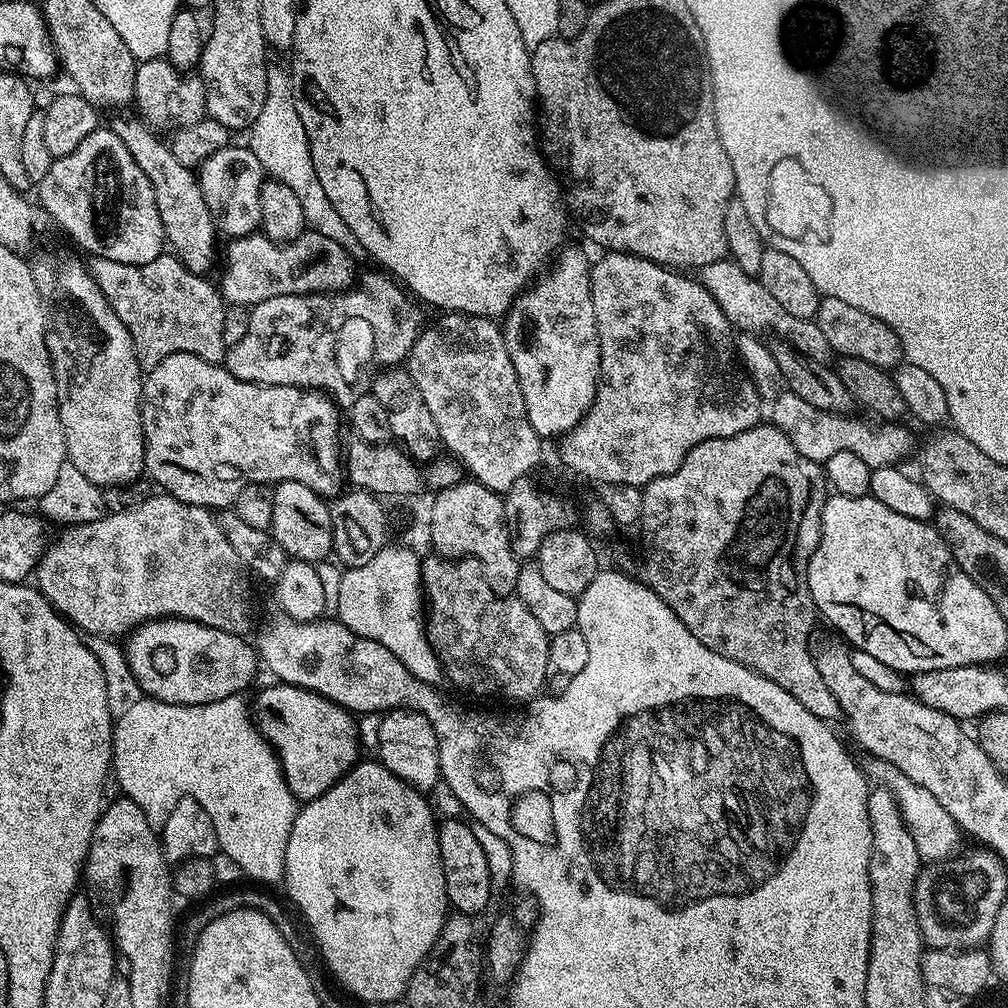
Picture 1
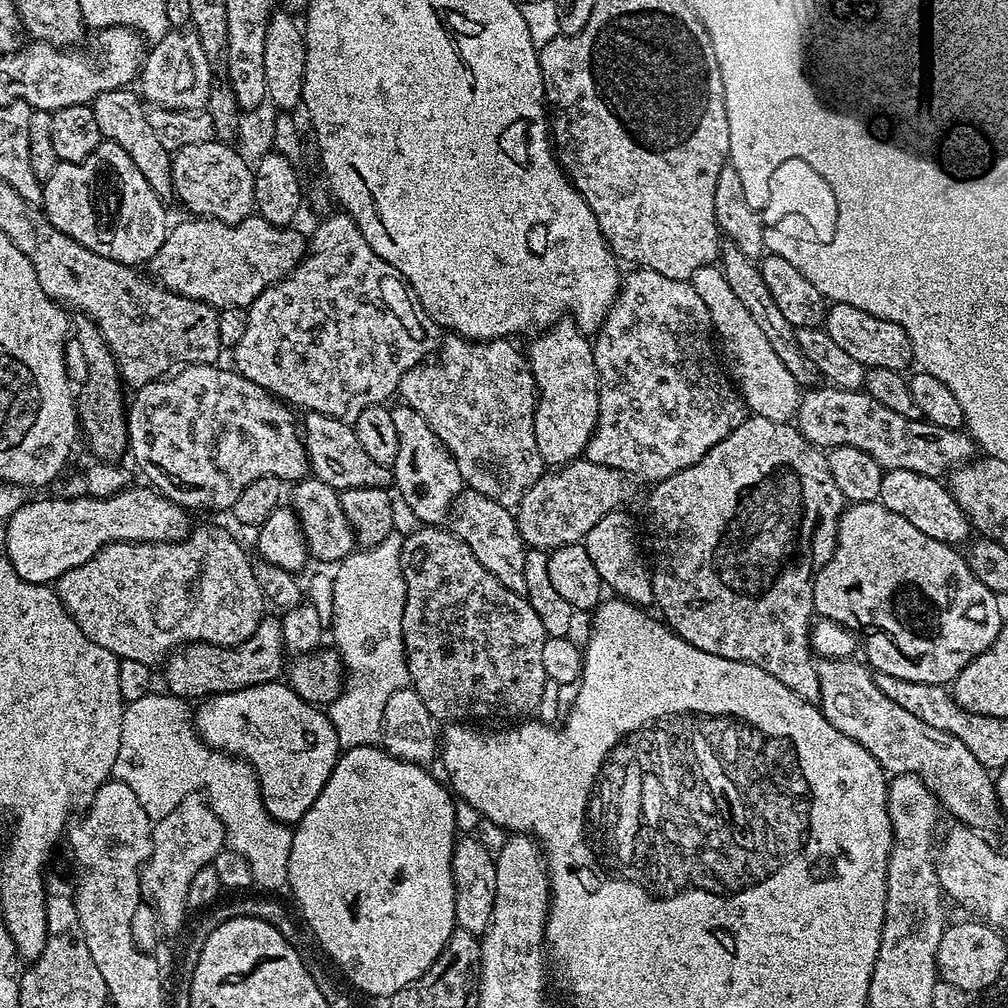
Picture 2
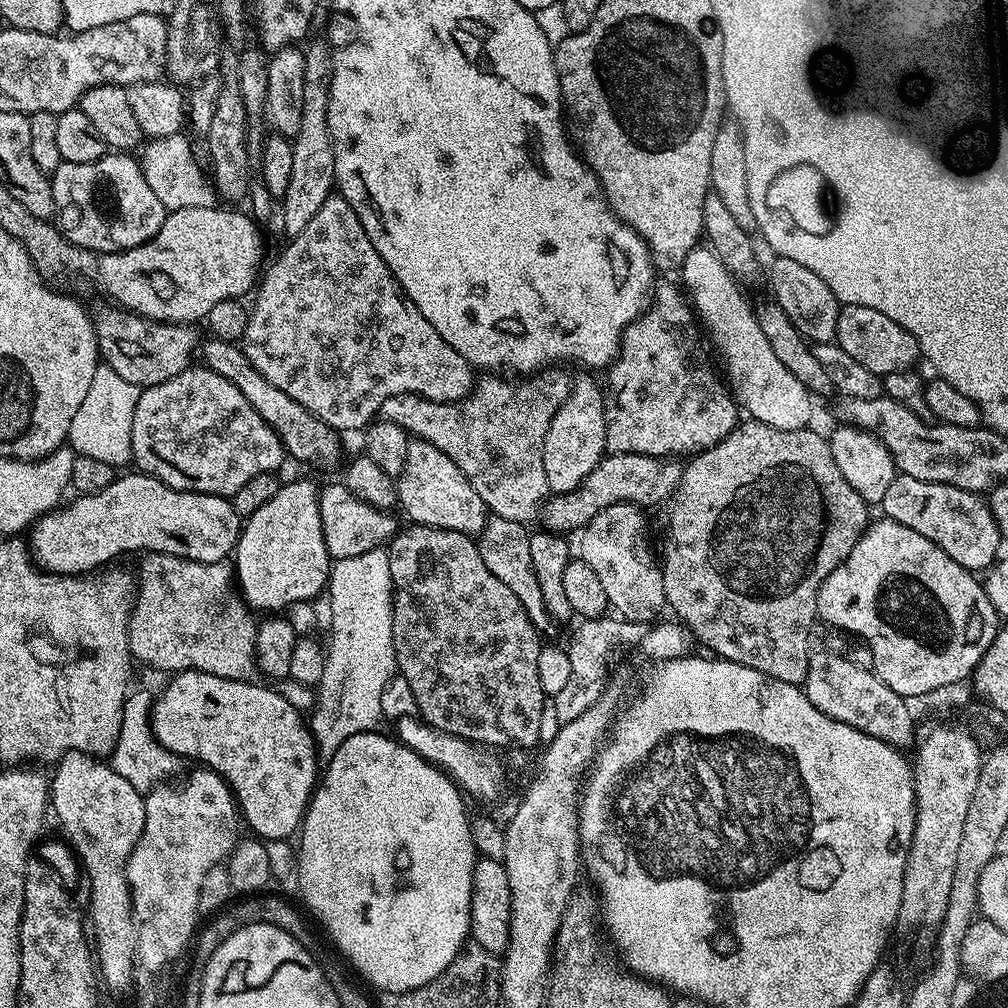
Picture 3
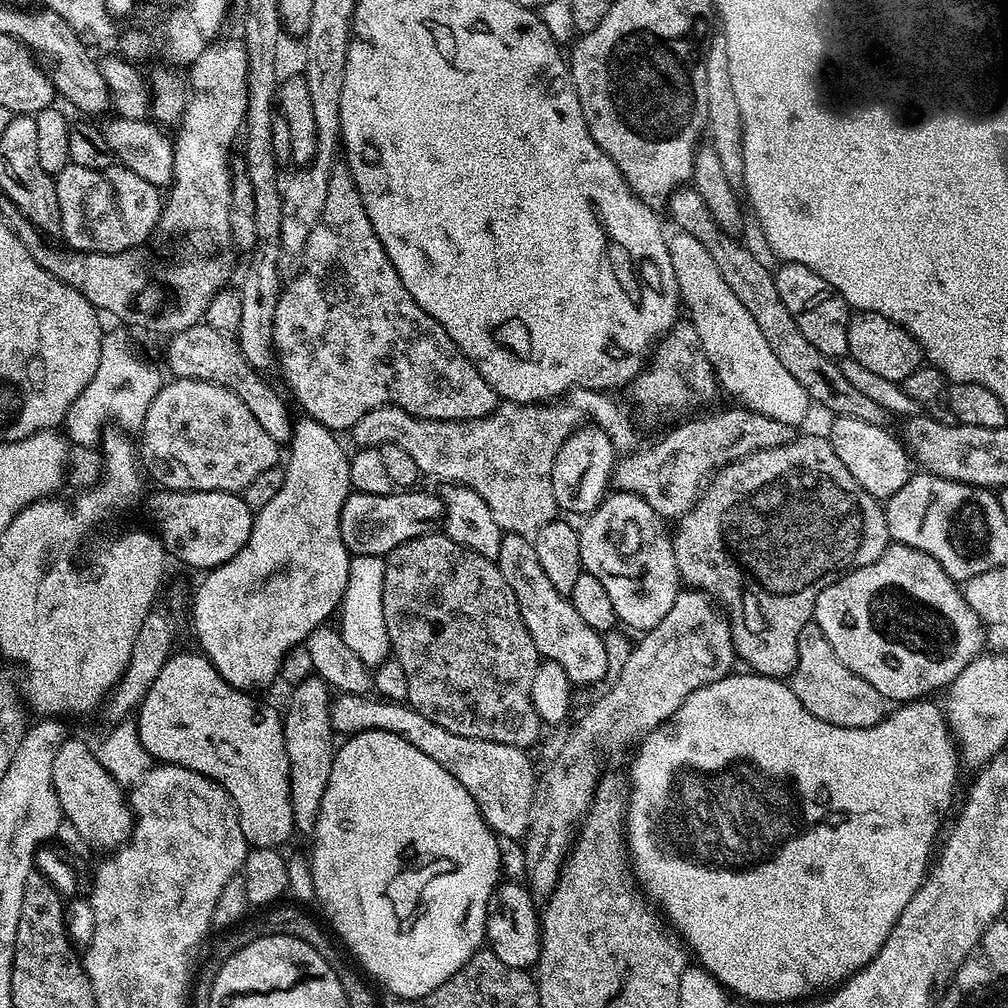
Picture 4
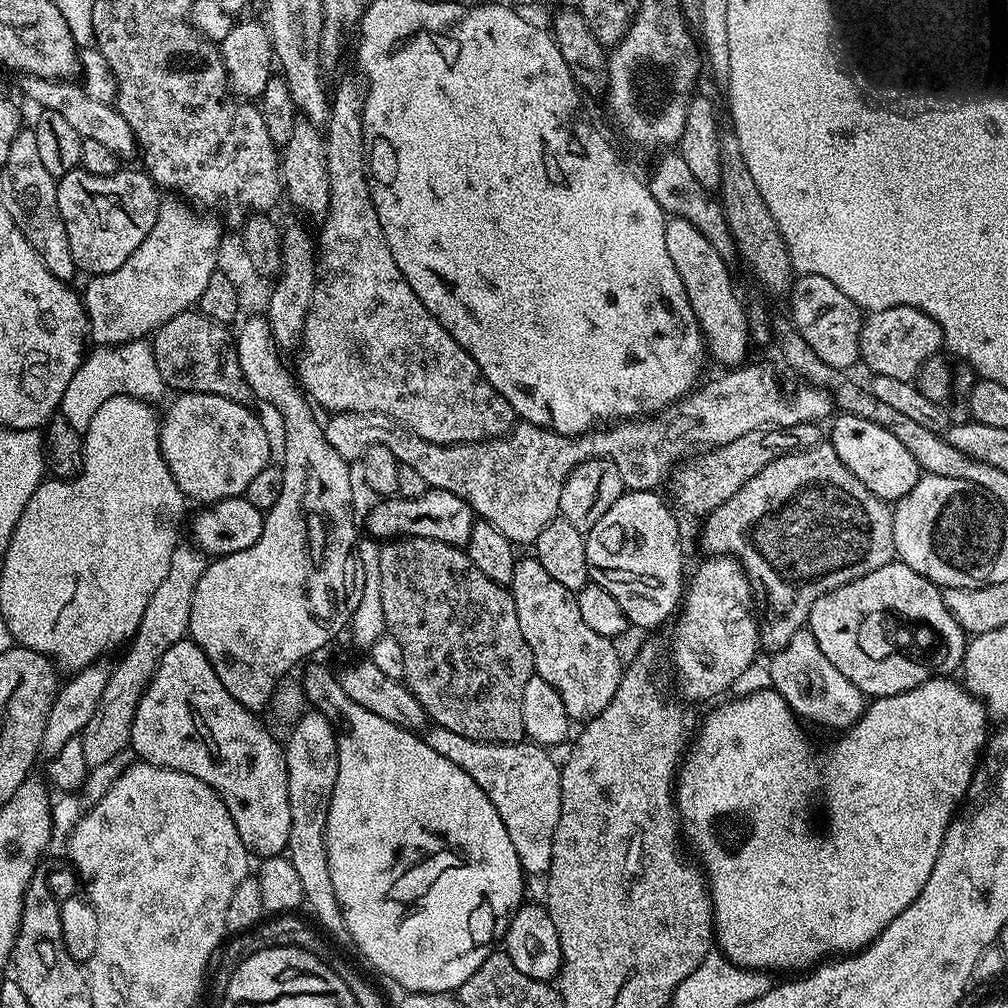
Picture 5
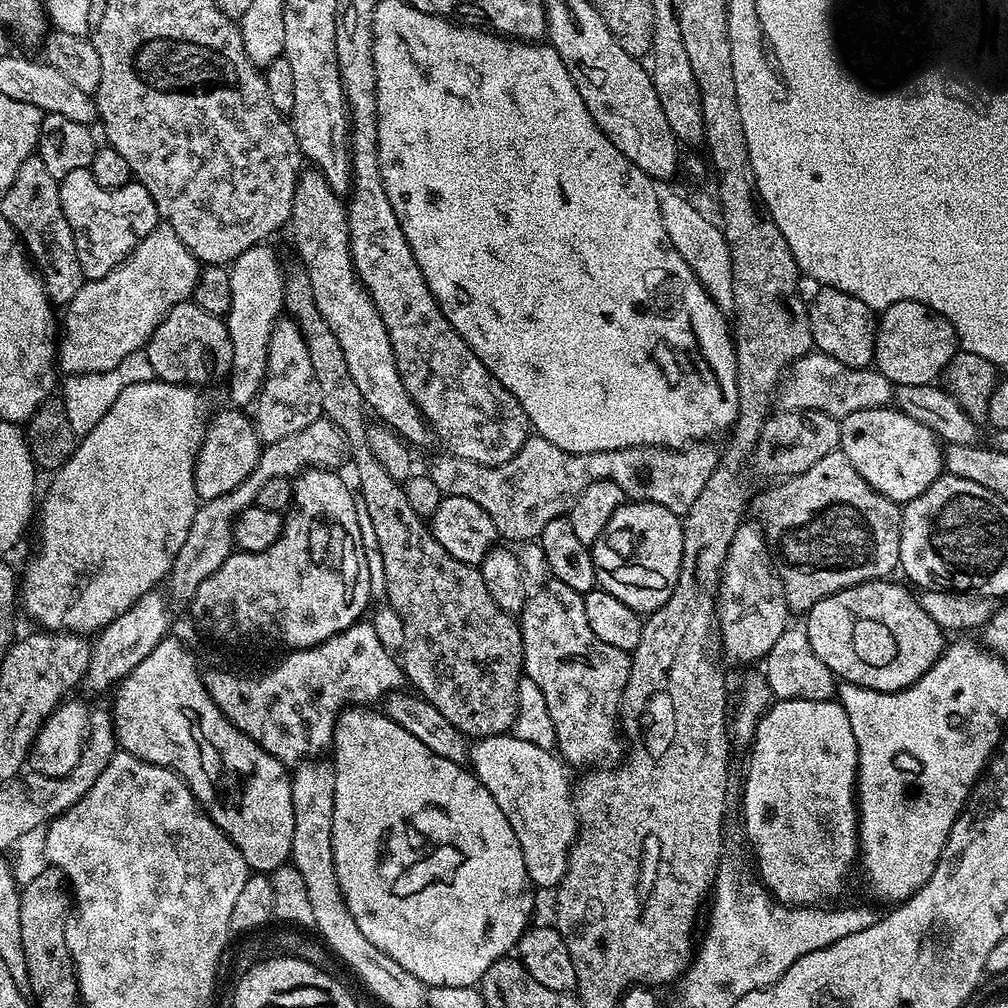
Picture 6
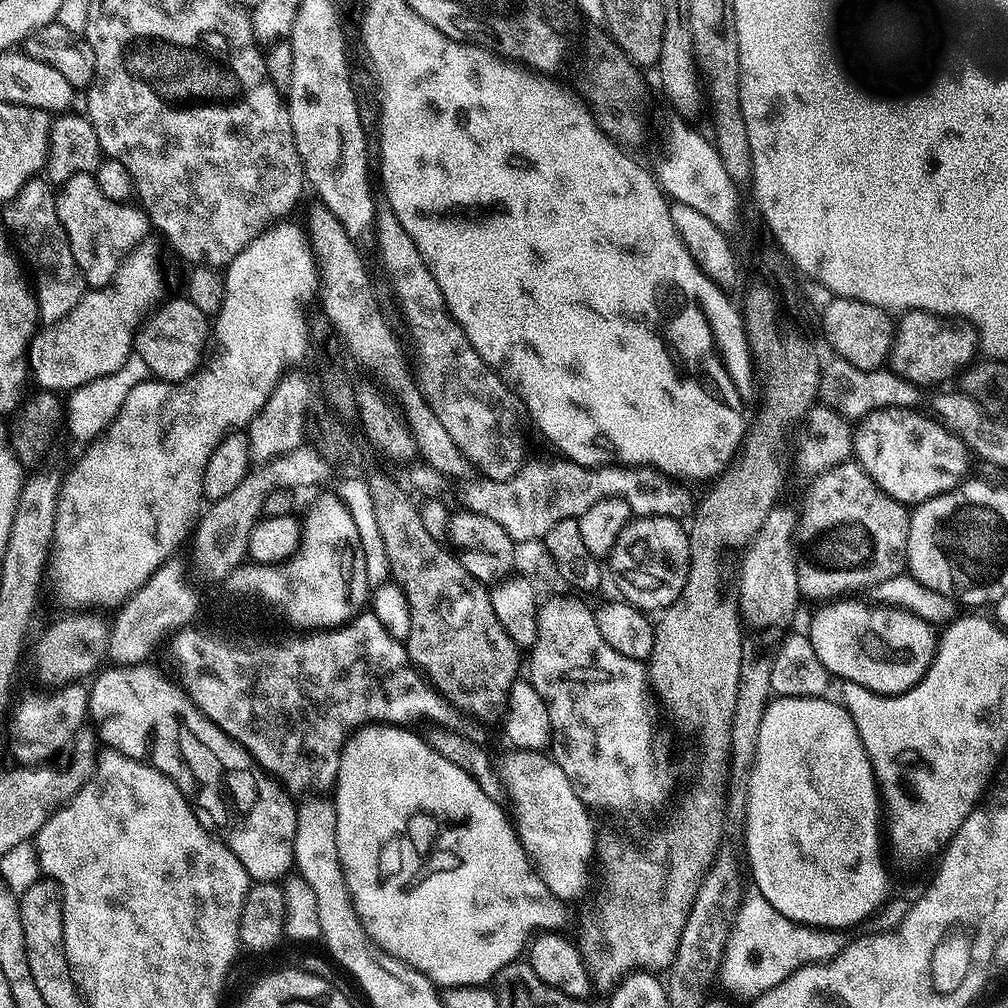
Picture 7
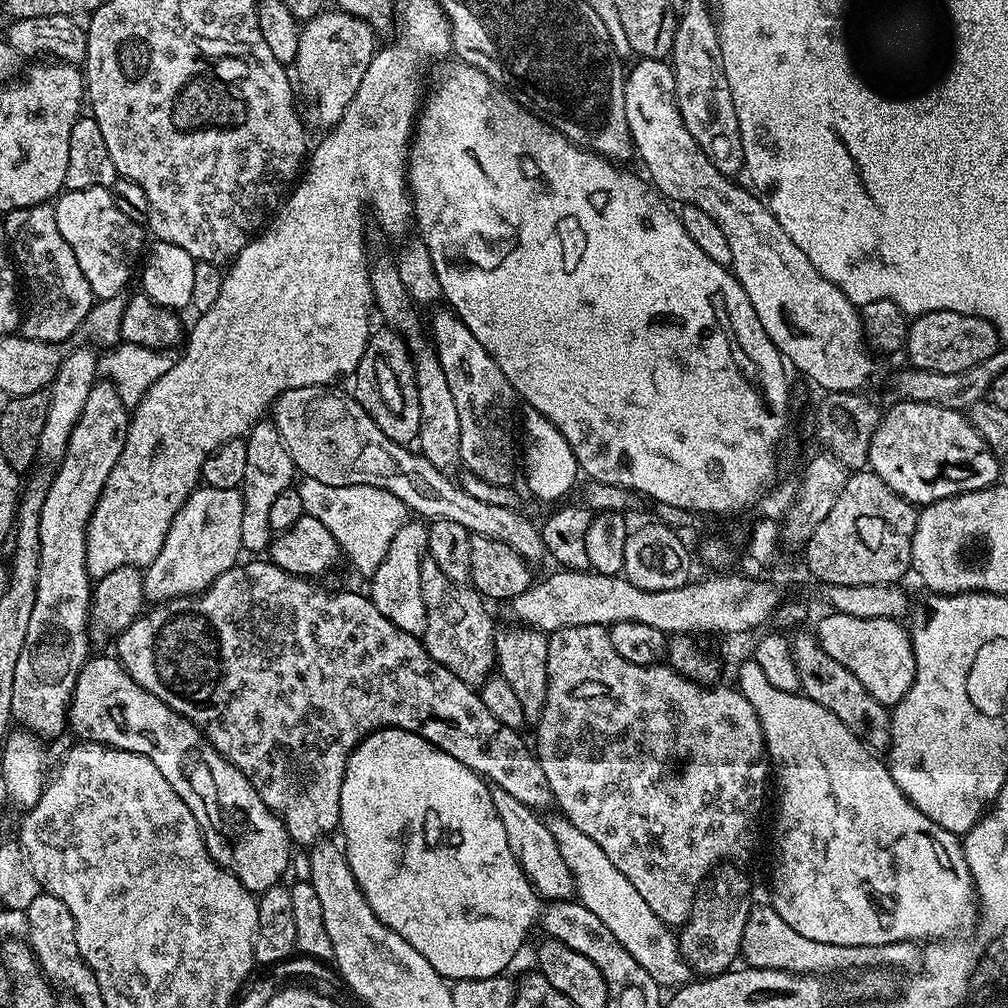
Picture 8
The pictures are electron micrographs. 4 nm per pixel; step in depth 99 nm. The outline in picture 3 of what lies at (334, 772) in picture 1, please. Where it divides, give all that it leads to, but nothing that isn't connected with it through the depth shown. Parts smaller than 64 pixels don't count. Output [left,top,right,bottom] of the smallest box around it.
[150,672,318,842]

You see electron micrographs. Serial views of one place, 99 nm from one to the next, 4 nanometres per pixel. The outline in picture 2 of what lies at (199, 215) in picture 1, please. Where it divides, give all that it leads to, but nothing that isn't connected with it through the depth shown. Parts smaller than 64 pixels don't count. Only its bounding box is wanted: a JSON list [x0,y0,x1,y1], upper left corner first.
[90,88,172,198]

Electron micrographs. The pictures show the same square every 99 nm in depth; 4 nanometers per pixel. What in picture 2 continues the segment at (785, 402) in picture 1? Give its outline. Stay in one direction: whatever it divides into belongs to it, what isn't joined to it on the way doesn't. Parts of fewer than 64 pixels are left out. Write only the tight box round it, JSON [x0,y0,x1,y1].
[794,387,978,478]

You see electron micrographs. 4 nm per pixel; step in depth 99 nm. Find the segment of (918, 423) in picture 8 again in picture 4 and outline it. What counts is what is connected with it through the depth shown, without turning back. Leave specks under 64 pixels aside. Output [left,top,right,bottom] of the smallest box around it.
[826,416,910,502]

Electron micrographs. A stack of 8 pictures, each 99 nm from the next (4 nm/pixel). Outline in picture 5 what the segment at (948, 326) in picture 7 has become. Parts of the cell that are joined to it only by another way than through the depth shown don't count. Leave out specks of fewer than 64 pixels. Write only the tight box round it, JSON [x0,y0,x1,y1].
[860,306,944,381]

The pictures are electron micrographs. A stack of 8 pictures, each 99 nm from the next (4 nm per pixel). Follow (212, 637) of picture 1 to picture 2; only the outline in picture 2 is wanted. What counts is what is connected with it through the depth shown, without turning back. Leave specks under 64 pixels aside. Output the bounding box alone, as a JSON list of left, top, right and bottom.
[163,615,286,698]

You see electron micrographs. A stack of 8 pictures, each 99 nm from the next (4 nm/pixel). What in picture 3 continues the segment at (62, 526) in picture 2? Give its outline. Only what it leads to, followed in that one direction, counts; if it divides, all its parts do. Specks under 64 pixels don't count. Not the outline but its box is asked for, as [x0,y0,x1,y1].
[26,470,242,576]

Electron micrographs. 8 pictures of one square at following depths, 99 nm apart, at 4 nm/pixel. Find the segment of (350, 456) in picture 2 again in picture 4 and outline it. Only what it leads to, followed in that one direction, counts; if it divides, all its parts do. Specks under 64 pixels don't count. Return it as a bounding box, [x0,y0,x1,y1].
[166,322,294,446]

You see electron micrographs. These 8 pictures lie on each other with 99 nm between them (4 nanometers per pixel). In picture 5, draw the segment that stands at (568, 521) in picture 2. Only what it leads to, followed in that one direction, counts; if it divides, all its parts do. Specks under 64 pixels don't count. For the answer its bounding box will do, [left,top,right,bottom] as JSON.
[671,422,821,517]

